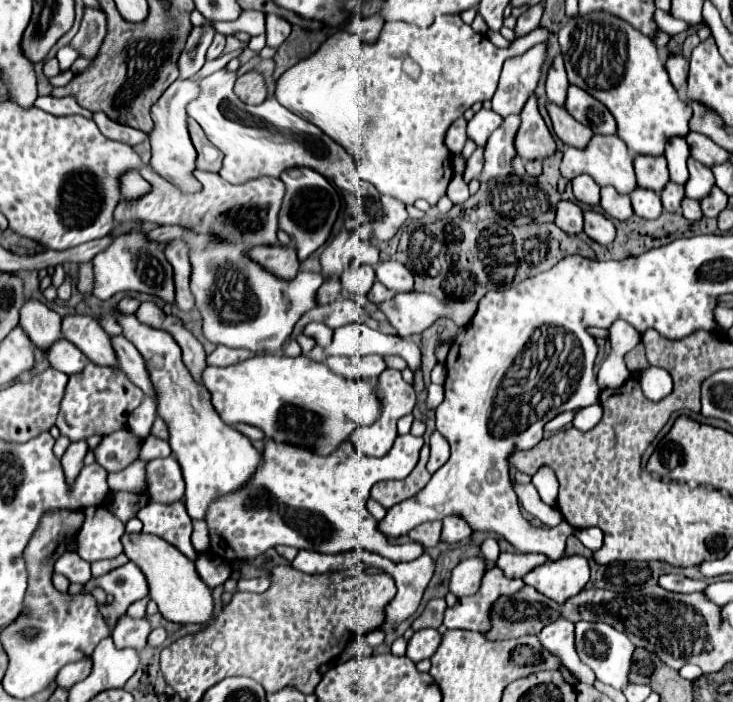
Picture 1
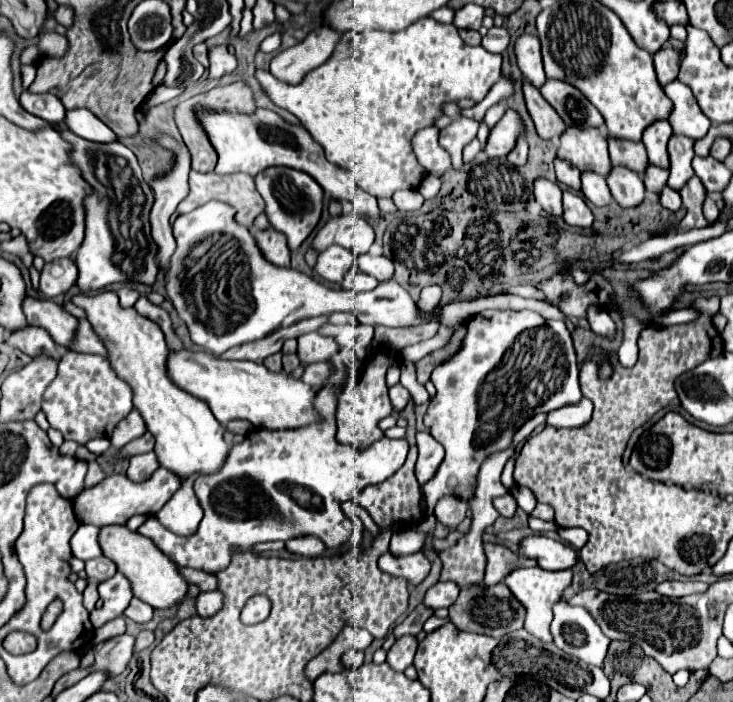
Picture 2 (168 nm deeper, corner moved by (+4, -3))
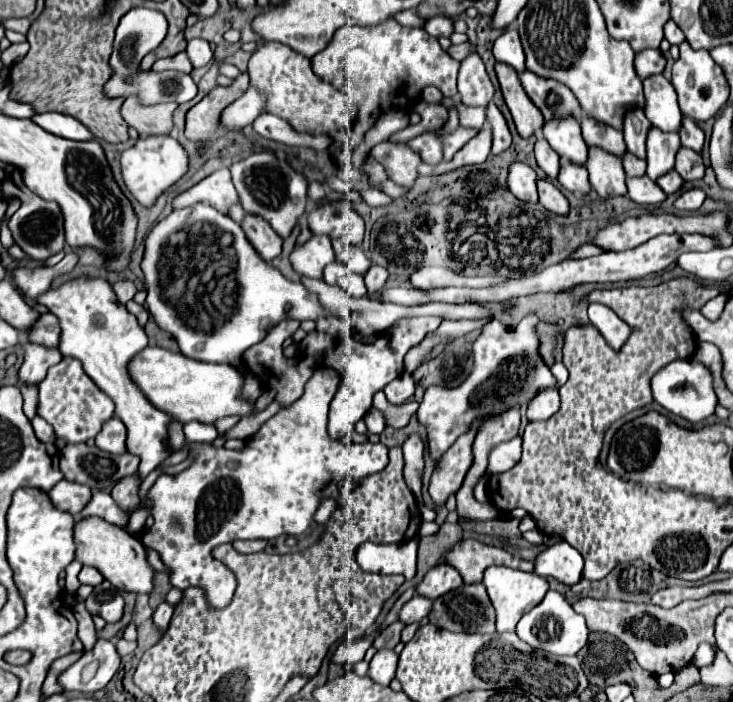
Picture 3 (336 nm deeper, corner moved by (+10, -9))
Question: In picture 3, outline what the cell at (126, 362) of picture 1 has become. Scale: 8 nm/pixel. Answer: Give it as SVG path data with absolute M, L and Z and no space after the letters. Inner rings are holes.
M50 312L42 314L34 330L28 334L30 342L42 344L42 346L58 346L58 338L60 338L60 326L58 326L56 316L52 316Z

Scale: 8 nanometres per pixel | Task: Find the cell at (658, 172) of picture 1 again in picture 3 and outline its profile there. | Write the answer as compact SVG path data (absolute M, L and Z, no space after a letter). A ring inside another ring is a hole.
M582 116L580 126L582 126L582 134L584 134L586 144L602 146L606 152L616 154L616 156L622 156L626 152L626 144L624 144L620 130L616 130L608 124L602 124L590 116Z

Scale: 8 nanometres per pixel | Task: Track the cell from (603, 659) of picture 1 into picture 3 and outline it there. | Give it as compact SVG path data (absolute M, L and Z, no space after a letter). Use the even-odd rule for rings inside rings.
M548 590L544 600L520 618L520 622L516 626L516 634L520 640L530 644L532 648L542 648L542 650L546 650L550 654L558 654L558 656L564 656L564 654L574 656L588 642L588 628L586 628L584 618L574 612L574 608L566 602L566 598L562 594L558 594L554 590Z

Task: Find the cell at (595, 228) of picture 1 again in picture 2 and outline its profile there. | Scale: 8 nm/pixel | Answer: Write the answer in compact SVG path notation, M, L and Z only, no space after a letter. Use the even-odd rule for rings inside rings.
M564 190L564 220L570 226L592 228L594 214L592 214L592 210L586 206L586 202L580 196Z

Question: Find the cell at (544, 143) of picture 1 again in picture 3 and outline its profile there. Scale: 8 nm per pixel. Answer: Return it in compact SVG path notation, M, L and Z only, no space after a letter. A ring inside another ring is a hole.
M484 124L482 130L462 150L458 150L458 154L454 154L454 158L450 162L440 162L438 166L434 166L432 174L444 174L444 172L456 170L466 164L486 162L486 158L490 154L490 144L492 144L492 132L490 132L490 126Z

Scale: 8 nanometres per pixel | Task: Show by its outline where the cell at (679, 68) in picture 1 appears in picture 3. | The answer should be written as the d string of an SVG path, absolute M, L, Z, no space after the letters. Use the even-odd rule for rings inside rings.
M640 50L634 60L634 68L640 78L648 78L652 74L662 74L664 66L666 66L666 58L660 50Z

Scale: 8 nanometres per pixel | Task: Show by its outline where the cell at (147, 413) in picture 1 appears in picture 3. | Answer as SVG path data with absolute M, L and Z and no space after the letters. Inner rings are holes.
M116 416L110 422L104 422L102 430L98 432L96 446L110 454L126 452L126 426Z

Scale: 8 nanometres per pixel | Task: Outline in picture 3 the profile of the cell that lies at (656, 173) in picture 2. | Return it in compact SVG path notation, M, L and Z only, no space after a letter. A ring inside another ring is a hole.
M626 152L622 156L622 166L624 166L628 176L642 176L642 174L646 174L646 162L642 158L634 158L634 154L630 154L630 152Z

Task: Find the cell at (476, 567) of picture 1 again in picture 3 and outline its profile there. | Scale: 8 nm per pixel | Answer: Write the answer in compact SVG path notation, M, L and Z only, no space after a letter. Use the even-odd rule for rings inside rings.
M412 596L412 600L408 600L402 610L398 612L398 622L402 624L414 624L414 622L420 622L428 616L432 608L432 600L428 598L420 598L420 596Z

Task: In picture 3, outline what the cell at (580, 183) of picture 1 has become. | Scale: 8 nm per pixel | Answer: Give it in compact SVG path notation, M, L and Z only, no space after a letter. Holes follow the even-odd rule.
M538 138L534 144L534 156L538 166L550 176L550 178L558 178L558 170L560 170L560 156L550 148L550 144L544 138Z

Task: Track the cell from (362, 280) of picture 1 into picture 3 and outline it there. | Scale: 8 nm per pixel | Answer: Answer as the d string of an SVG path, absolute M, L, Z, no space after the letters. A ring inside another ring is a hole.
M312 234L308 242L296 244L290 254L292 268L298 274L308 276L308 278L322 278L324 266L334 260L336 260L334 248L332 248L330 238L326 234L322 234L322 236Z

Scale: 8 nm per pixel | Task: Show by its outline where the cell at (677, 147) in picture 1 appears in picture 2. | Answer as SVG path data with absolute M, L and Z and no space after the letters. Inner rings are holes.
M666 120L648 126L642 136L650 164L664 170L668 170L668 136L672 136L672 126Z

